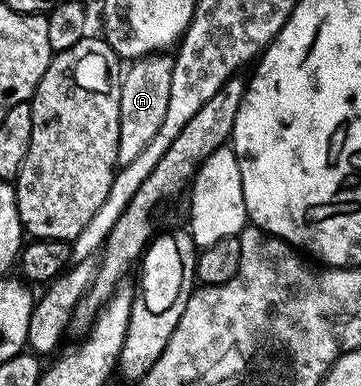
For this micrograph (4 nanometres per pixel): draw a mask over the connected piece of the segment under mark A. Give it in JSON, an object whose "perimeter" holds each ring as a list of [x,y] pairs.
{"perimeter":[[[151,54],[133,61],[123,71],[120,86],[119,165],[133,162],[144,151],[144,146],[148,146],[148,142],[156,138],[160,122],[164,122],[164,114],[168,114],[168,90],[172,90],[173,65],[173,55]]]}

